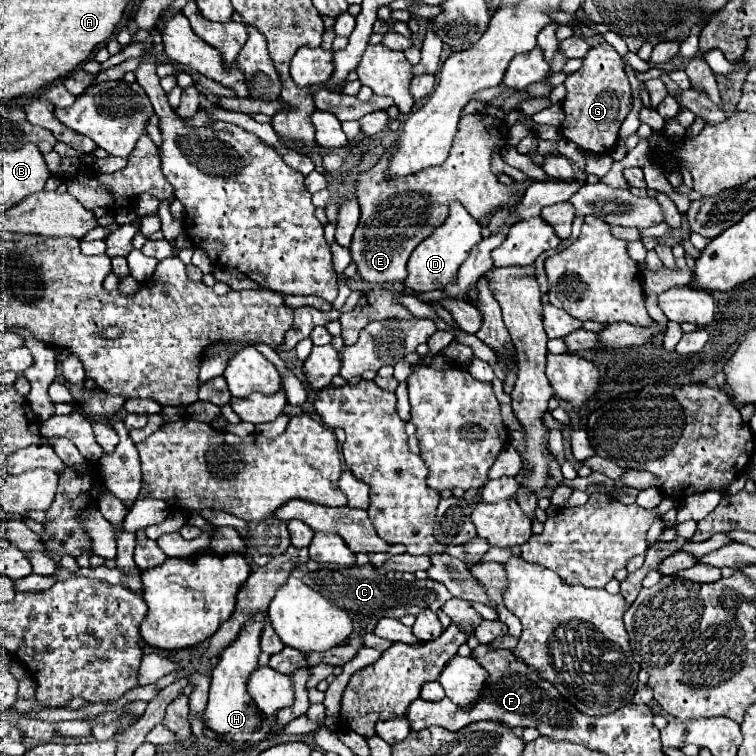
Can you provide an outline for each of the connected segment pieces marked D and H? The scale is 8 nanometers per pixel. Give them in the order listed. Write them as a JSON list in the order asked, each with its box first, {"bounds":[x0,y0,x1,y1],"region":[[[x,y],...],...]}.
[{"bounds":[405,203,481,291],"region":[[[451,203],[449,207],[449,217],[447,221],[433,231],[425,241],[421,241],[415,251],[409,257],[407,263],[407,279],[405,285],[415,289],[415,291],[433,291],[433,289],[443,289],[447,283],[455,281],[457,269],[461,263],[467,259],[471,249],[481,241],[481,225],[475,221],[467,209],[461,203]]]},{"bounds":[205,617,271,747],"region":[[[257,617],[253,621],[249,621],[243,627],[243,633],[239,633],[239,637],[223,651],[223,655],[219,657],[217,667],[213,669],[211,675],[211,689],[209,689],[209,703],[205,709],[205,719],[209,729],[213,729],[223,741],[233,741],[237,747],[241,747],[247,741],[261,741],[269,735],[269,725],[271,721],[259,713],[259,709],[255,707],[253,699],[249,697],[245,685],[247,679],[251,675],[251,671],[257,667],[257,657],[261,653],[259,649],[259,635],[263,629],[263,619]]]}]

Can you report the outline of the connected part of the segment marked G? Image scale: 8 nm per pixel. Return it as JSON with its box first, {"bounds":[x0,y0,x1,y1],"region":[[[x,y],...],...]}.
{"bounds":[561,43,631,153],"region":[[[609,43],[591,47],[583,57],[581,69],[567,77],[565,87],[567,95],[563,101],[563,111],[567,115],[561,125],[563,137],[573,141],[583,151],[609,153],[617,143],[621,123],[631,111],[631,87],[623,71],[623,59]]]}

